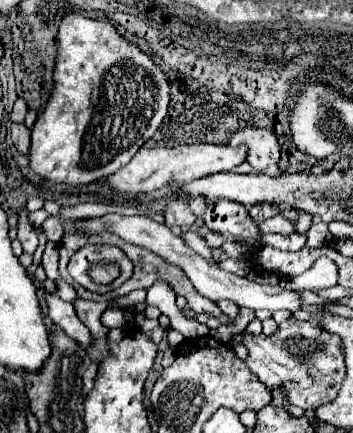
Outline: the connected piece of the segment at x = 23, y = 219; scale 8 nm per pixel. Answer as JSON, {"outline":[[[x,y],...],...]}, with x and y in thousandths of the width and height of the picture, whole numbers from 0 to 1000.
{"outline":[[[74,478],[51,492],[51,557],[62,561],[74,584],[96,584],[108,570],[108,543],[102,543],[96,520],[79,510],[79,483]]]}

